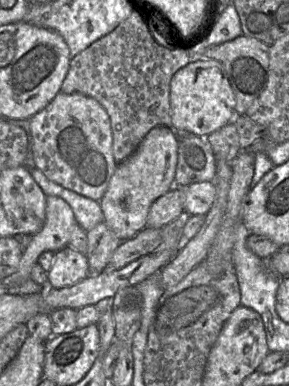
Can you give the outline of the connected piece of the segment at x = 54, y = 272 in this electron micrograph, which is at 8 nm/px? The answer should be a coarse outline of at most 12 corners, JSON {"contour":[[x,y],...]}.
{"contour":[[55,252],[48,286],[69,287],[89,275],[86,255]]}

